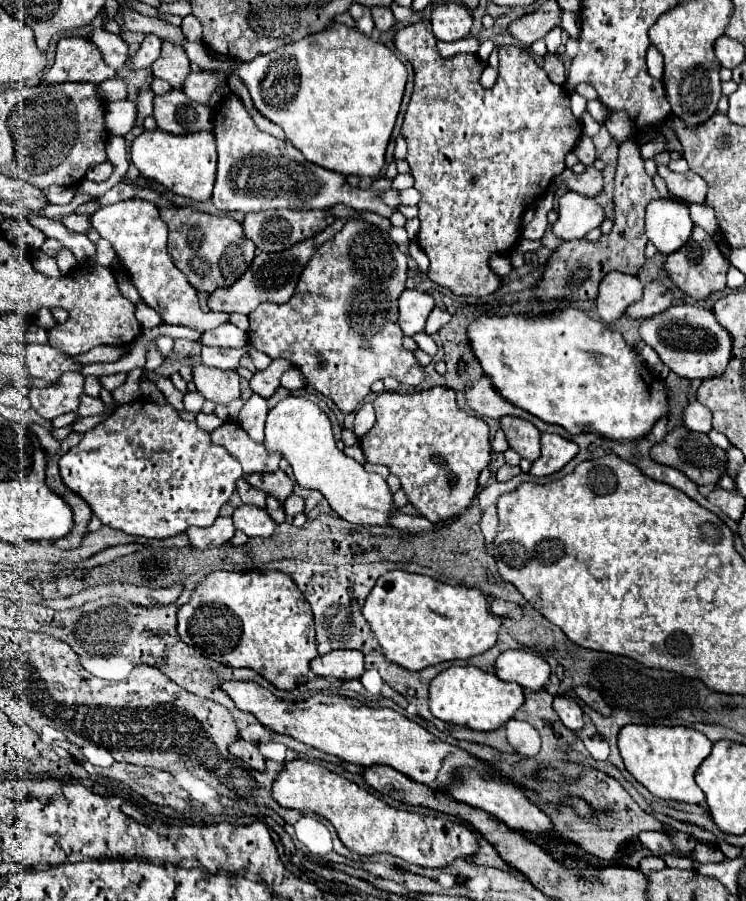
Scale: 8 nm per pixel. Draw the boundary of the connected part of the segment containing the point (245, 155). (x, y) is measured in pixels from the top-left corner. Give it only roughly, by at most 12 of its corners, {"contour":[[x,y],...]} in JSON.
{"contour":[[237,95],[213,107],[213,205],[391,217],[377,193],[255,127]]}

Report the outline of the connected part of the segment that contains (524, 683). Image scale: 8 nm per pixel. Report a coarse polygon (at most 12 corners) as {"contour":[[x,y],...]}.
{"contour":[[503,651],[495,673],[525,689],[547,685],[551,667],[535,653]]}

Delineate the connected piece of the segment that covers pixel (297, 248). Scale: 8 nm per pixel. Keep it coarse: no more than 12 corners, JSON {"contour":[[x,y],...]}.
{"contour":[[315,237],[257,253],[245,275],[209,295],[209,309],[245,313],[291,299]]}

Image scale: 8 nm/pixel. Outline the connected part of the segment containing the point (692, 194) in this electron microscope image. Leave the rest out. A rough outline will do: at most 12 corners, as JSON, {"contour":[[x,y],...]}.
{"contour":[[657,167],[669,193],[689,203],[703,203],[707,183],[697,173]]}

